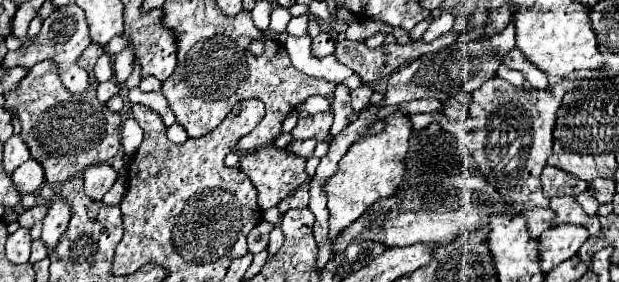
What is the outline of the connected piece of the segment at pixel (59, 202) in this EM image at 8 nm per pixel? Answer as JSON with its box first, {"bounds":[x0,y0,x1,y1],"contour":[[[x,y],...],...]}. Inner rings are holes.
{"bounds":[40,185,70,257],"contour":[[[42,185],[40,189],[40,195],[42,197],[50,197],[52,203],[50,203],[50,211],[46,215],[46,219],[42,221],[42,243],[46,245],[46,251],[48,251],[48,257],[54,253],[62,233],[66,231],[68,227],[68,219],[70,219],[70,207],[66,207],[66,201],[54,193],[48,185]]]}

